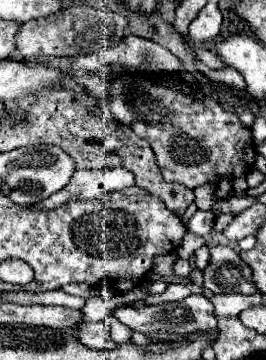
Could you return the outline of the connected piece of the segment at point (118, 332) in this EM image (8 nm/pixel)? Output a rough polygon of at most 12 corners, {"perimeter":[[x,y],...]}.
{"perimeter":[[110,318],[112,338],[118,344],[132,342],[132,330]]}

